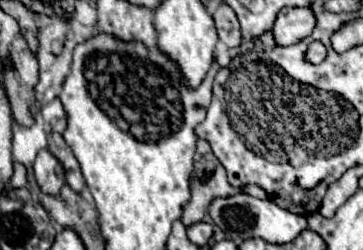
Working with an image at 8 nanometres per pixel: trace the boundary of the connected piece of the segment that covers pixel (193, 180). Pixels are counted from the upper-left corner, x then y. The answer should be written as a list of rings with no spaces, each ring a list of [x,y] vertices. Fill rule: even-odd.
[[[198,140],[198,148],[194,154],[194,170],[190,174],[190,192],[192,192],[192,198],[182,212],[184,226],[202,222],[204,214],[208,212],[210,204],[216,198],[226,198],[238,192],[238,188],[232,188],[228,184],[224,166],[220,164],[220,160],[214,156],[212,148],[204,140]]]

